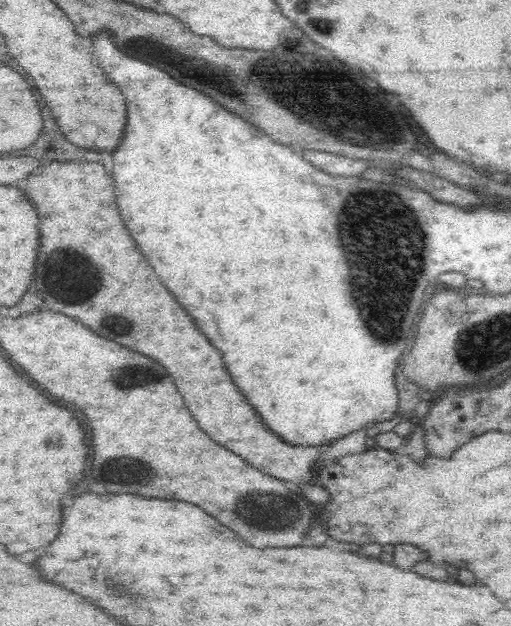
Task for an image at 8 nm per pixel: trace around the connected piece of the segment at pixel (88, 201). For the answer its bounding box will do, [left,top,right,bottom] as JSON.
[19,161,335,484]

